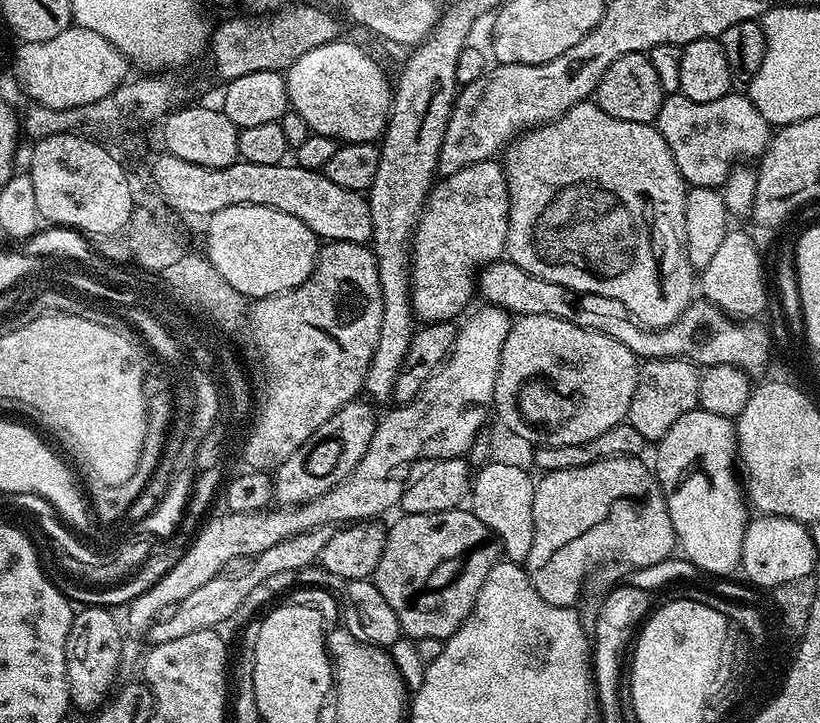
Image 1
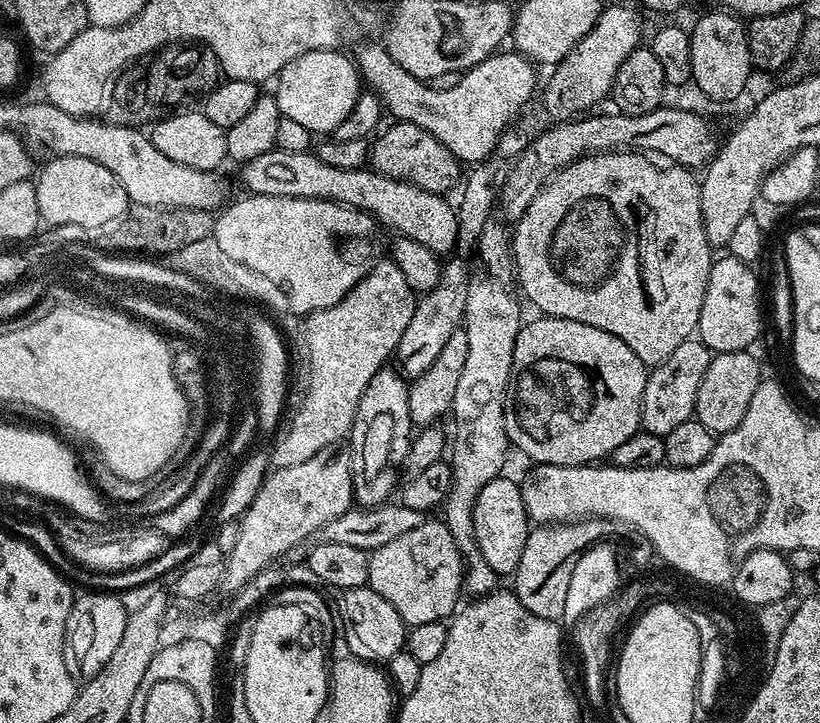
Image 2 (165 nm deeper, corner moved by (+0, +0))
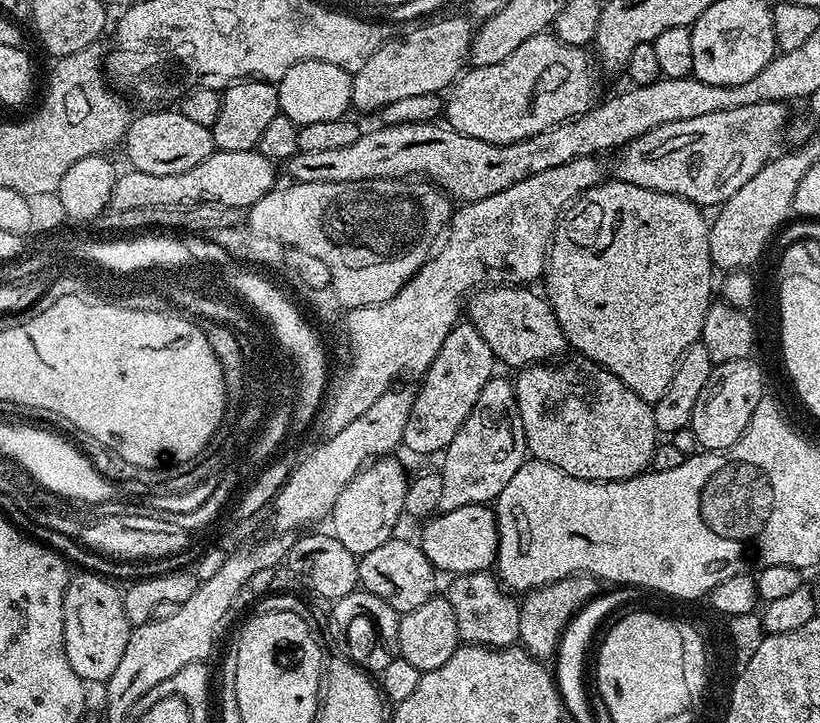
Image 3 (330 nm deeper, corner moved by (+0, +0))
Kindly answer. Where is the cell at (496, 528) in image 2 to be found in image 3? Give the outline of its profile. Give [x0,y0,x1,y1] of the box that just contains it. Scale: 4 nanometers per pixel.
[420,504,498,577]

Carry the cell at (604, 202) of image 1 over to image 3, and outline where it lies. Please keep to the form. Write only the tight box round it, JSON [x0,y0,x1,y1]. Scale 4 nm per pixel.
[542,178,714,405]

